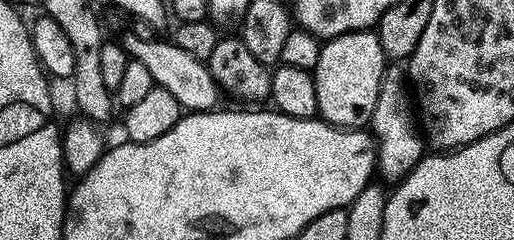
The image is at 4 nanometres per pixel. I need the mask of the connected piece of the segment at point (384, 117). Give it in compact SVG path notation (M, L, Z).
M399 63L388 64L383 71L381 87L378 89L377 102L369 124L376 138L376 168L378 174L384 176L381 176L384 180L397 181L403 178L425 154L425 143L414 123L412 109L413 101L404 66Z

